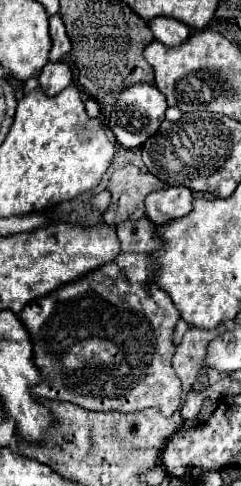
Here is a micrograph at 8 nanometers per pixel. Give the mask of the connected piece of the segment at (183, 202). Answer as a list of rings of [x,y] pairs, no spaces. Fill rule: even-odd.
[[[181,185],[167,187],[167,189],[159,189],[147,195],[145,207],[147,207],[147,217],[155,225],[165,225],[177,217],[191,213],[193,195],[189,193],[187,187],[181,187]]]

